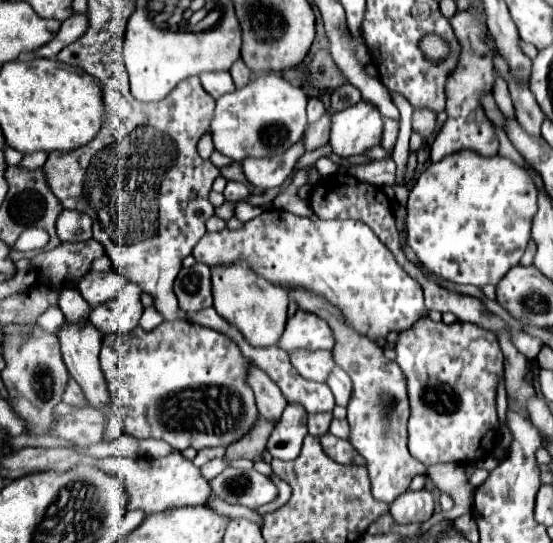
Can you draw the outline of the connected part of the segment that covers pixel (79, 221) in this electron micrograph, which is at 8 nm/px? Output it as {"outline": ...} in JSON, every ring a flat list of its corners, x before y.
{"outline":[[62,211,60,219,56,221,56,229,62,241,88,241,92,237,92,219,80,211]]}

